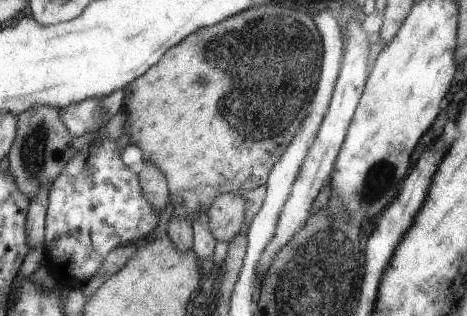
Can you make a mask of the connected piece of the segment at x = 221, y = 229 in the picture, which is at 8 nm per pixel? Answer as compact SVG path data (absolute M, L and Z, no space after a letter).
M238 191L221 194L207 209L209 228L217 242L229 242L241 230L247 201Z

